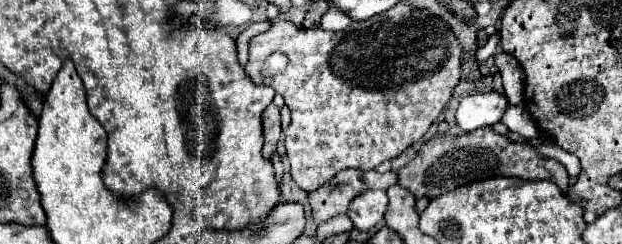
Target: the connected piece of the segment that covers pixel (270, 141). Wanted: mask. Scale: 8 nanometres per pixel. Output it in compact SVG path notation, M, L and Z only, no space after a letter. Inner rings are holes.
M275 104L267 106L263 112L263 158L271 158L277 150L277 142L281 138L281 120L279 120L279 108Z

